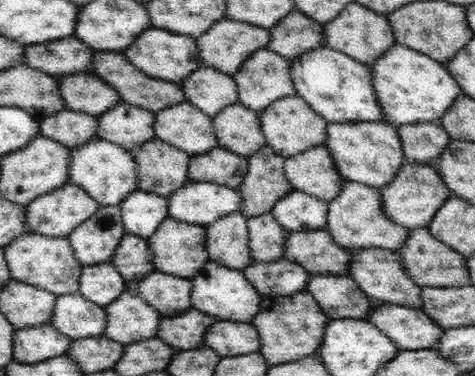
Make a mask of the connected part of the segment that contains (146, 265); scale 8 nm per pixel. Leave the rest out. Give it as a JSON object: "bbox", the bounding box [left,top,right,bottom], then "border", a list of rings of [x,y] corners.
{"bbox":[110,234,156,280],"border":[[[126,234],[120,238],[110,262],[121,273],[124,280],[139,280],[147,273],[156,270],[148,248],[145,238]]]}

